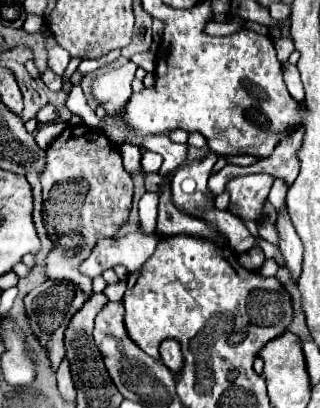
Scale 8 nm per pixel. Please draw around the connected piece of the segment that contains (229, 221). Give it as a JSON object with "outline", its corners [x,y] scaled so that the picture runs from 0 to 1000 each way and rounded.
{"outline":[[[638,515],[638,525],[588,525],[588,529],[606,529],[619,539],[638,539],[644,549],[656,549],[663,559],[675,559],[688,574],[700,574],[713,583],[713,598],[731,618],[769,618],[781,613],[788,603],[813,603],[819,608],[831,635],[859,635],[875,654],[891,654],[888,635],[866,603],[844,598],[838,591],[819,583],[794,583],[775,559],[763,554],[763,544],[738,529],[725,529],[713,515]]]}

